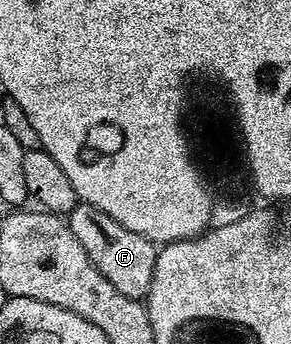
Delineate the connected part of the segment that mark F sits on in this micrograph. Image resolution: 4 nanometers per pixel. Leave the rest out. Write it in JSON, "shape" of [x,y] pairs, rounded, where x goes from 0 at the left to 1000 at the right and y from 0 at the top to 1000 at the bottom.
{"shape":[[[271,593],[265,605],[234,625],[241,672],[275,698],[275,721],[302,733],[302,756],[330,767],[344,802],[399,837],[399,849],[426,849],[443,866],[498,869],[522,837],[522,802],[536,779],[546,718],[512,703],[481,674],[450,674],[426,663],[426,651],[399,651],[385,628],[344,616],[344,605]]]}

